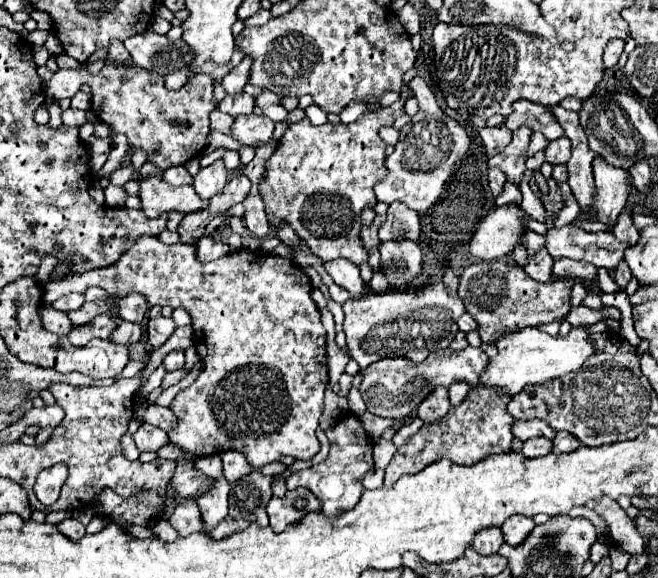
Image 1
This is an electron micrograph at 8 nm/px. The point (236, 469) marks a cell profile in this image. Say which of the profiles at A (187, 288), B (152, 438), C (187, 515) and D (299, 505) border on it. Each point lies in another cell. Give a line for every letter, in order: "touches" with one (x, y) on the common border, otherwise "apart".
A: touches (239, 452)
B: apart
C: apart
D: apart

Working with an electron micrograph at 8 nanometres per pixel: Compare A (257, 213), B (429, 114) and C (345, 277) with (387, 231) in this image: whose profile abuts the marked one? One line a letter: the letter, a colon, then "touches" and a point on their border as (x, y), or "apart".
A: apart
B: touches (406, 205)
C: apart

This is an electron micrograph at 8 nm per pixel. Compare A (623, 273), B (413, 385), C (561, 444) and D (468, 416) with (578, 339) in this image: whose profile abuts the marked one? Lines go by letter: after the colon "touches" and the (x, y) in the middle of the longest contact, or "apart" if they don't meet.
A: apart
B: touches (483, 371)
C: apart
D: touches (497, 388)

